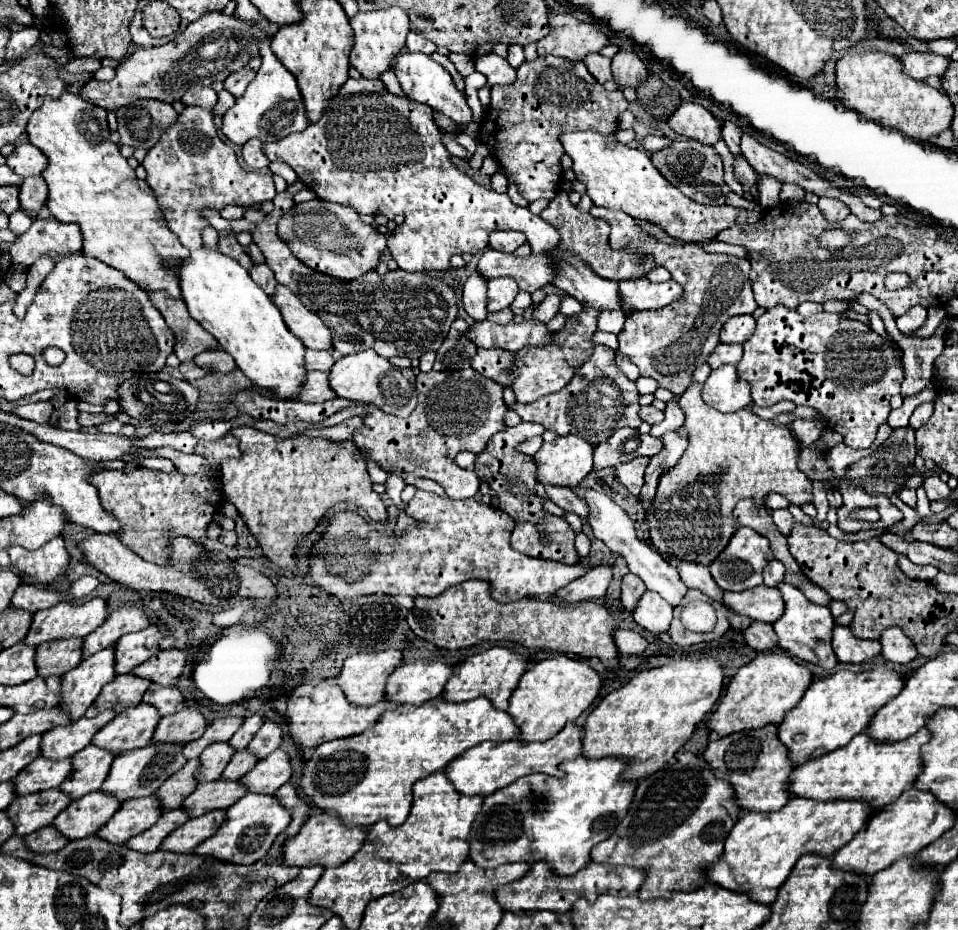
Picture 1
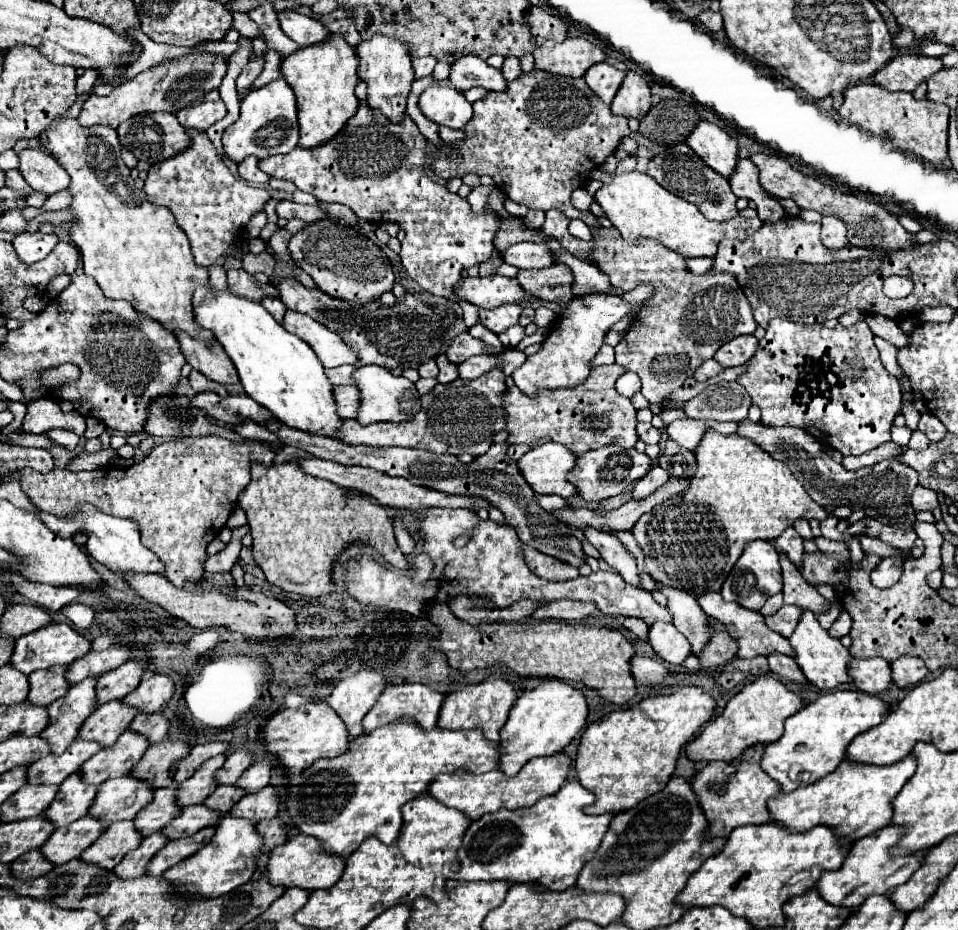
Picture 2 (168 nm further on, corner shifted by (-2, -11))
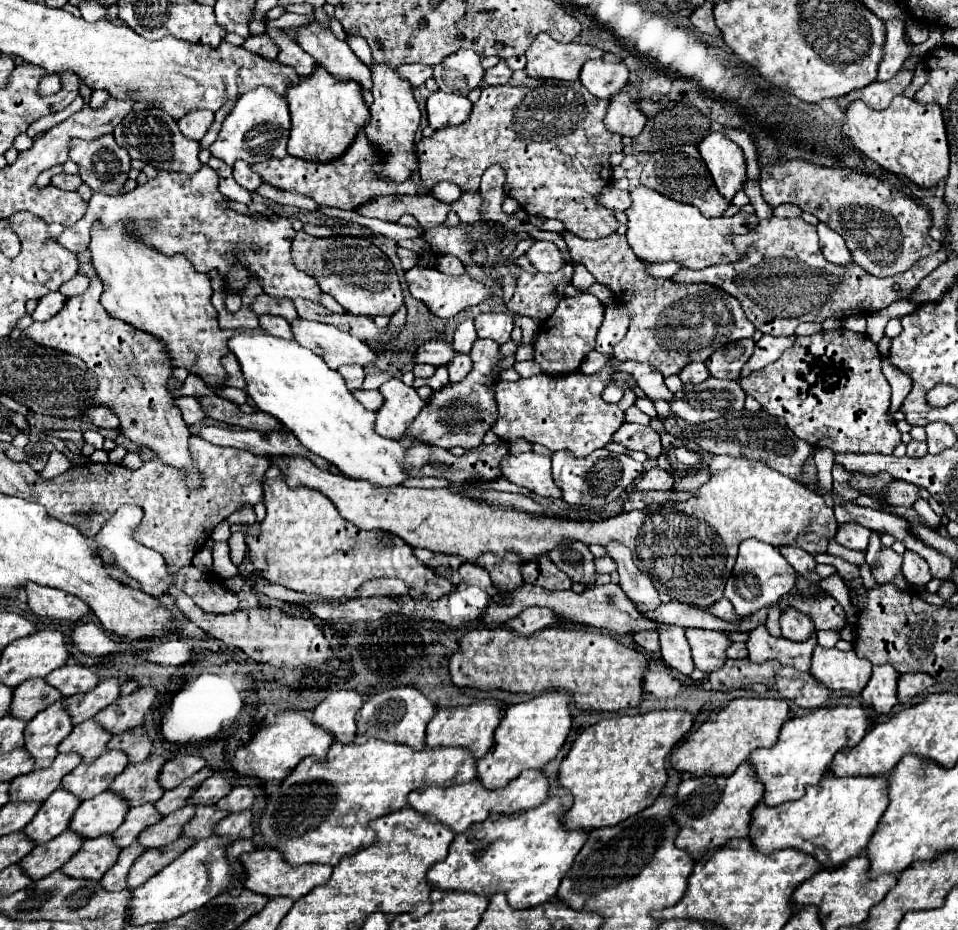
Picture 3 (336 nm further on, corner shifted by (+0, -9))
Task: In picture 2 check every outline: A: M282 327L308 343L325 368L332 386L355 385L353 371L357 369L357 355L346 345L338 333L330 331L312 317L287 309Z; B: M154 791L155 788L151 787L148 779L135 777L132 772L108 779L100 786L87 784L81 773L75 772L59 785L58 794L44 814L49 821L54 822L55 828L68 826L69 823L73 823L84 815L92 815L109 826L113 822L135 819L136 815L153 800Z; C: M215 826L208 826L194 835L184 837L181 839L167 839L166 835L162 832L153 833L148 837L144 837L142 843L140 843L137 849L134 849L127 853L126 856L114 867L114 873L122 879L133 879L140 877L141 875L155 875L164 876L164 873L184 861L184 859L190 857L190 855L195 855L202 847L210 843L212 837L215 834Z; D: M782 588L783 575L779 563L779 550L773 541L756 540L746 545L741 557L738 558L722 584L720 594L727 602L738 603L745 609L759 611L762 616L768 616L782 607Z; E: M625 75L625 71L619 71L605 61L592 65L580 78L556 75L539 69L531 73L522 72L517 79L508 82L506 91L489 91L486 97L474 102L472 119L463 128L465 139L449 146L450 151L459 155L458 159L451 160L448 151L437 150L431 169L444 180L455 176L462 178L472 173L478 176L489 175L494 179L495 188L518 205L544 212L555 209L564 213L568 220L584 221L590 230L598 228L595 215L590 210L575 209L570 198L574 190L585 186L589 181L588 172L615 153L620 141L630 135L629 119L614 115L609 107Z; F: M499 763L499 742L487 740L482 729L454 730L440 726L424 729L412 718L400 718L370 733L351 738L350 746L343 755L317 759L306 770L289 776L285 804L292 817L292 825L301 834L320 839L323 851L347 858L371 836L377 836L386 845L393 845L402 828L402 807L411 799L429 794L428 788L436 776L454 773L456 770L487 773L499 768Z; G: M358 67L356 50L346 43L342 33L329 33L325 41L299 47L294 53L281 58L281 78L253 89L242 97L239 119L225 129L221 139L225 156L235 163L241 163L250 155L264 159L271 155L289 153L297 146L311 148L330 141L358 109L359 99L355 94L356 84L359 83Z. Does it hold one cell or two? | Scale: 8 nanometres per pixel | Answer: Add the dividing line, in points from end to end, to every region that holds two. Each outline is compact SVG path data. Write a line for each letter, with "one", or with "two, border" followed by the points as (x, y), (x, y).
A: two, border (356, 364), (344, 363), (335, 367), (325, 368)
B: two, border (98, 785), (97, 793), (87, 810), (87, 814)
C: two, border (171, 840), (146, 865), (147, 873)
D: two, border (780, 592), (777, 591), (772, 594), (763, 603), (759, 612)
E: two, border (583, 77), (589, 87), (608, 105)
F: one
G: two, border (281, 78), (291, 88), (295, 96), (299, 127), (298, 145)

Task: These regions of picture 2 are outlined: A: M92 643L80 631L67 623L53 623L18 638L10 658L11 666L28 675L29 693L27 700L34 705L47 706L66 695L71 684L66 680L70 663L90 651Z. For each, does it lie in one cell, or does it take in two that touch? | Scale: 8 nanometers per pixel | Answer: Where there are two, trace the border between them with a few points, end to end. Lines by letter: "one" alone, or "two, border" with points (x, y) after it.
A: two, border (68, 666), (50, 666), (34, 670), (28, 675)

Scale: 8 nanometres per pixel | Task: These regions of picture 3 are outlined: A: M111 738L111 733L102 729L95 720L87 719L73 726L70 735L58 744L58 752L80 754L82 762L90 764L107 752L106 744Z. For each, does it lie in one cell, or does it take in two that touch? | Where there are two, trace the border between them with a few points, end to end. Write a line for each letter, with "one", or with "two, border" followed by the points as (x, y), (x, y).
A: one

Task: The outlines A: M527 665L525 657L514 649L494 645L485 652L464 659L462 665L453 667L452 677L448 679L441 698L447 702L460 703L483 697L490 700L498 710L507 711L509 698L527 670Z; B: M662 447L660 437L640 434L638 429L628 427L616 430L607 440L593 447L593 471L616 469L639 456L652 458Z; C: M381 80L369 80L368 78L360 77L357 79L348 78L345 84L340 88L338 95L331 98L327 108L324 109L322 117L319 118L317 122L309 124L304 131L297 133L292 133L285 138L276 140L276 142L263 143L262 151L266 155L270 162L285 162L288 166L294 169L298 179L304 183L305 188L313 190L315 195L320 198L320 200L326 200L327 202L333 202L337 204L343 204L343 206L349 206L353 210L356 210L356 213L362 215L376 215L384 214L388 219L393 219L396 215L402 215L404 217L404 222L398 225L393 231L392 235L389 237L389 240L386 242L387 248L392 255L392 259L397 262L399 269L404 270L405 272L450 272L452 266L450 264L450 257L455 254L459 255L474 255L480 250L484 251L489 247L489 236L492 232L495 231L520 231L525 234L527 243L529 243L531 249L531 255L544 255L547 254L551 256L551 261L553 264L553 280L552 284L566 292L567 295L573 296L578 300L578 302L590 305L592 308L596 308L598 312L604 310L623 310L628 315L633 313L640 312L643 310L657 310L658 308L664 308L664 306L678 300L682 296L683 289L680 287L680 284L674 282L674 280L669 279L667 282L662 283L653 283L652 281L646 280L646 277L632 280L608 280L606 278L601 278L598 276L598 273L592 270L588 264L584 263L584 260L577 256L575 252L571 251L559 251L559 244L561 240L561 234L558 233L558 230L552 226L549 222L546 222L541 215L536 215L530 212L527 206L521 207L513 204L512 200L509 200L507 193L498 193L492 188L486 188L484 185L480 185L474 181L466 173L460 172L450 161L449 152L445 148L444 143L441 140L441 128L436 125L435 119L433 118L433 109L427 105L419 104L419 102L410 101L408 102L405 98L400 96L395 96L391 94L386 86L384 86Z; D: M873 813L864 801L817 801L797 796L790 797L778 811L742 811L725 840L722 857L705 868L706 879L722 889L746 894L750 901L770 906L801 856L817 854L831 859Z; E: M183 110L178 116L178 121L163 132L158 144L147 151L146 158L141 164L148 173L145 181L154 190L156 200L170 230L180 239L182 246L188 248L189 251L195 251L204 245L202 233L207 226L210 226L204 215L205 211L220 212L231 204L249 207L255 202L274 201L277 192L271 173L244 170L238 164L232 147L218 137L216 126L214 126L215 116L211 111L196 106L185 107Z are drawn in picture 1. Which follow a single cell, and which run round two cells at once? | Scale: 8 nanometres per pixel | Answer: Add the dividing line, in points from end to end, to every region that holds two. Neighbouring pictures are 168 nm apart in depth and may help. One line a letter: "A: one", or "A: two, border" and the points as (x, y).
A: one
B: one
C: two, border (617, 281), (617, 293), (621, 302), (633, 312)
D: one
E: one

